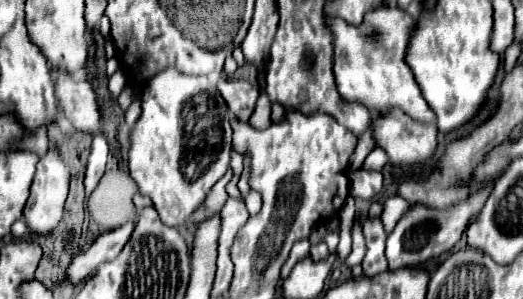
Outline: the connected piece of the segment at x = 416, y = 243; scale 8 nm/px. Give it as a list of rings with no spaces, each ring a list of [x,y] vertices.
[[[480,185],[466,201],[454,203],[446,209],[436,209],[436,207],[428,207],[428,205],[412,205],[402,219],[396,223],[394,231],[388,235],[386,239],[386,259],[390,269],[400,269],[400,267],[408,267],[408,265],[416,265],[416,263],[424,263],[428,259],[434,259],[438,255],[442,255],[444,251],[452,249],[466,225],[478,215],[478,209],[482,209],[482,205],[486,203],[486,197],[490,197],[492,193],[492,185]]]

